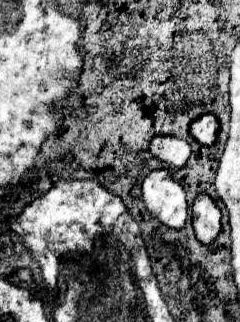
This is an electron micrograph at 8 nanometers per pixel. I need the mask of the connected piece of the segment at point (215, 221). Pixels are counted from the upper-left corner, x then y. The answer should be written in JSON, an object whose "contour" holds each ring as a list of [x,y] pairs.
{"contour":[[[198,195],[196,201],[194,201],[192,211],[194,211],[192,225],[194,225],[196,239],[202,245],[214,243],[214,239],[220,233],[220,217],[222,217],[216,203],[208,195]]]}

